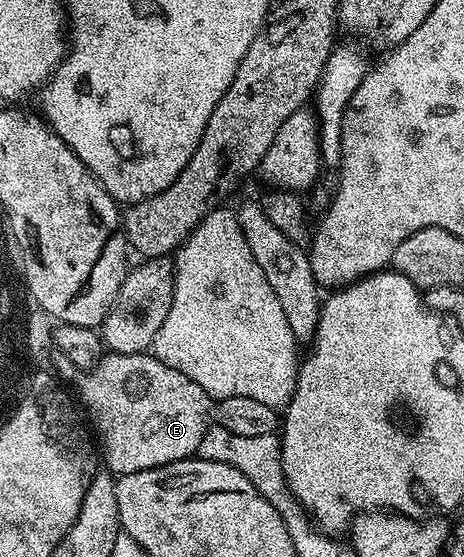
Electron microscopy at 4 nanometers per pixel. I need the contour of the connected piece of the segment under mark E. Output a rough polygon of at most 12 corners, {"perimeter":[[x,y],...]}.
{"perimeter":[[105,354],[78,393],[115,476],[191,458],[211,395],[156,356]]}

